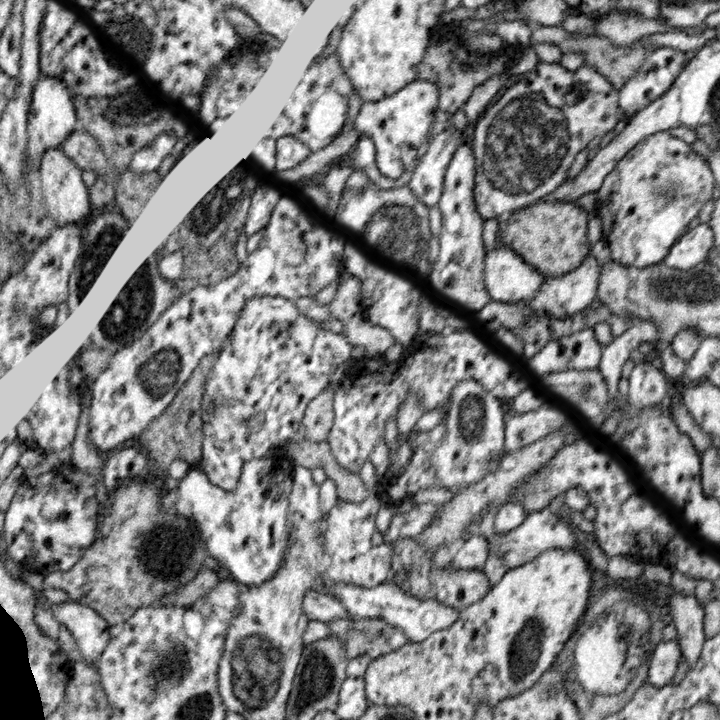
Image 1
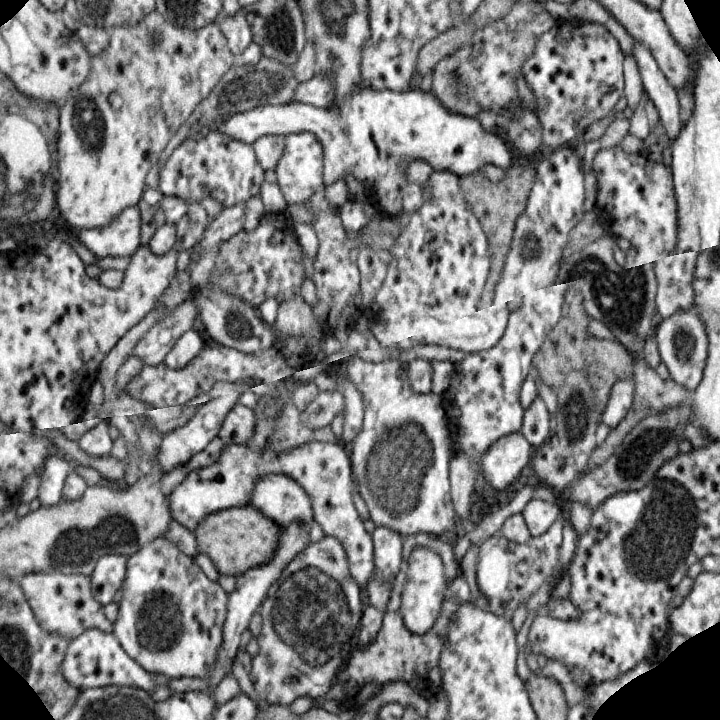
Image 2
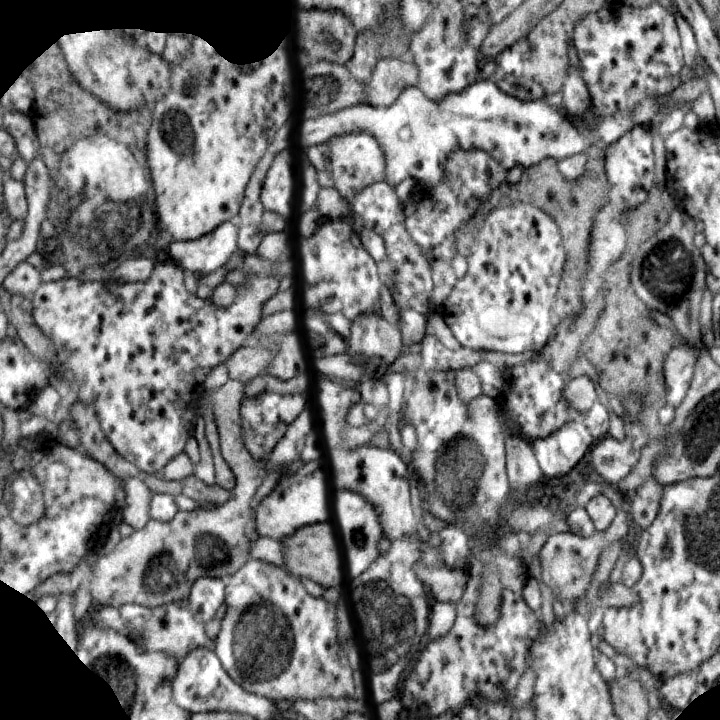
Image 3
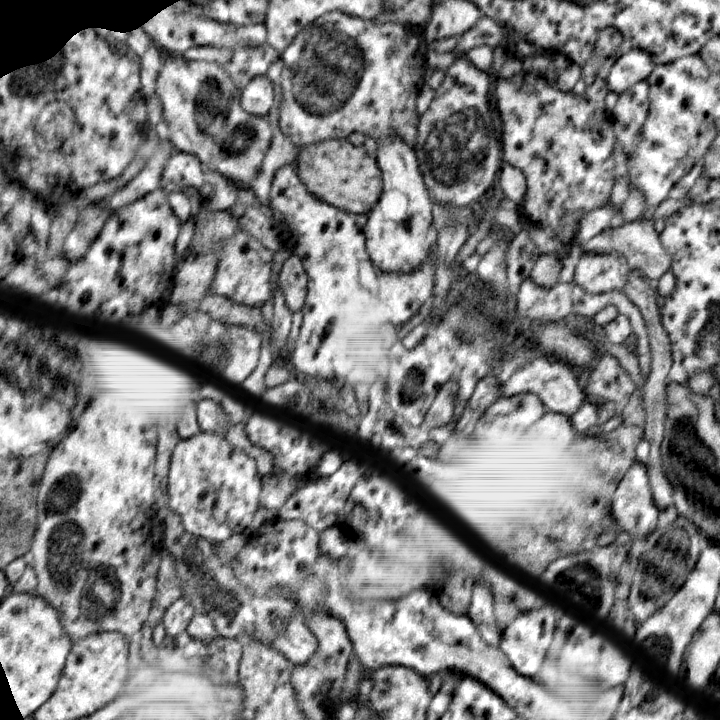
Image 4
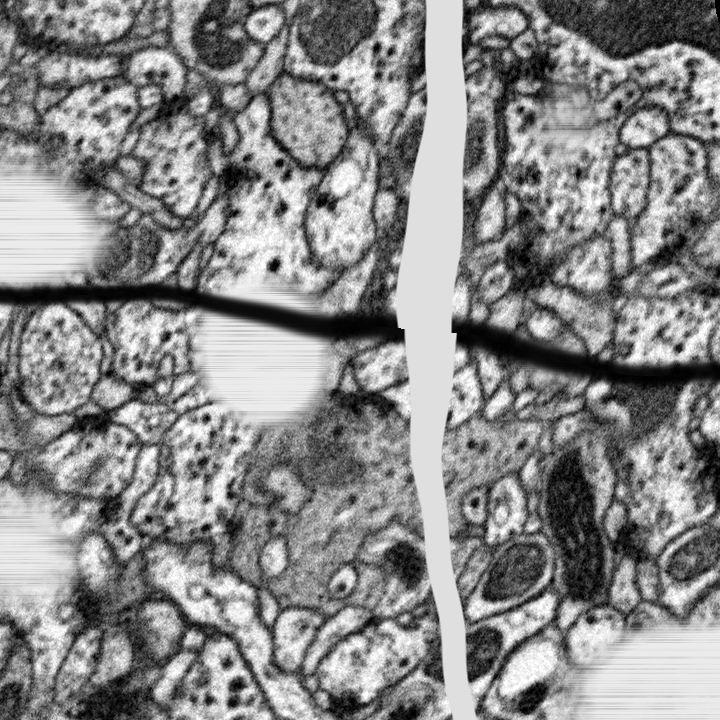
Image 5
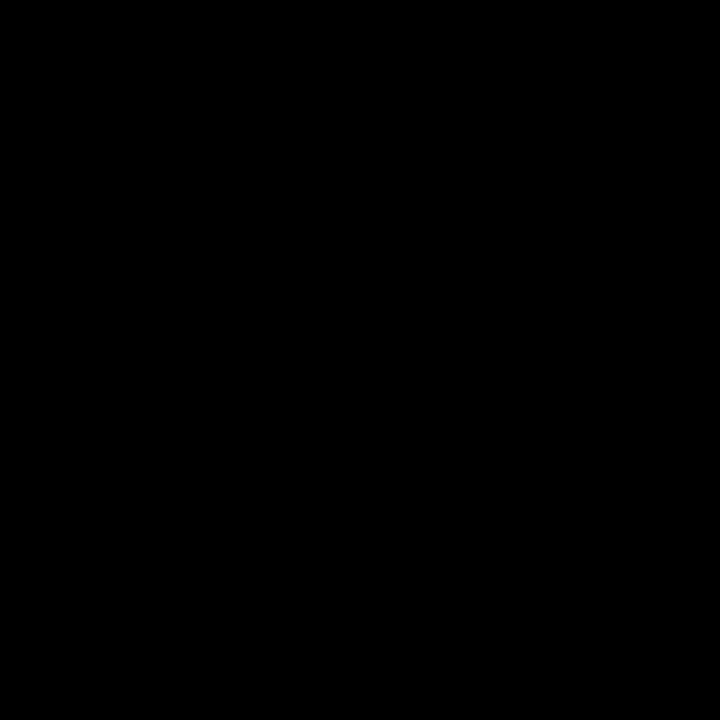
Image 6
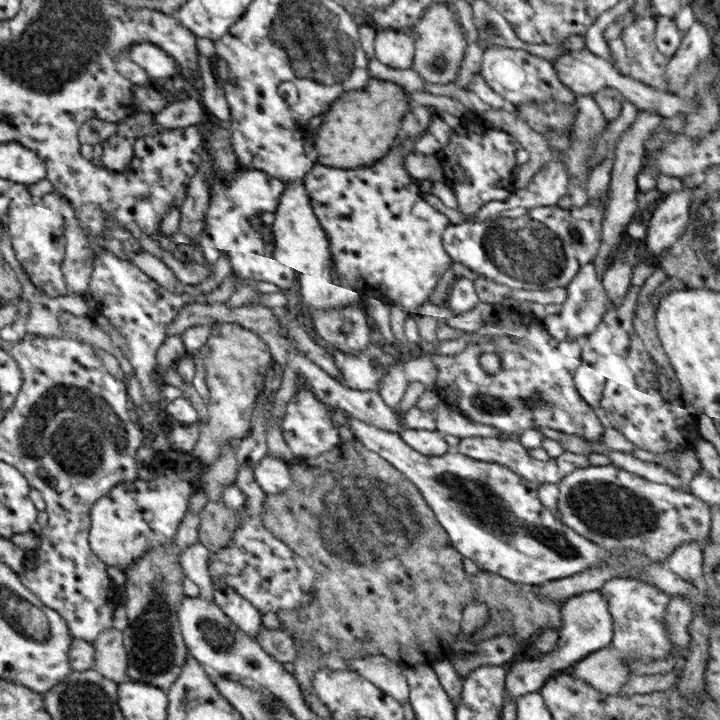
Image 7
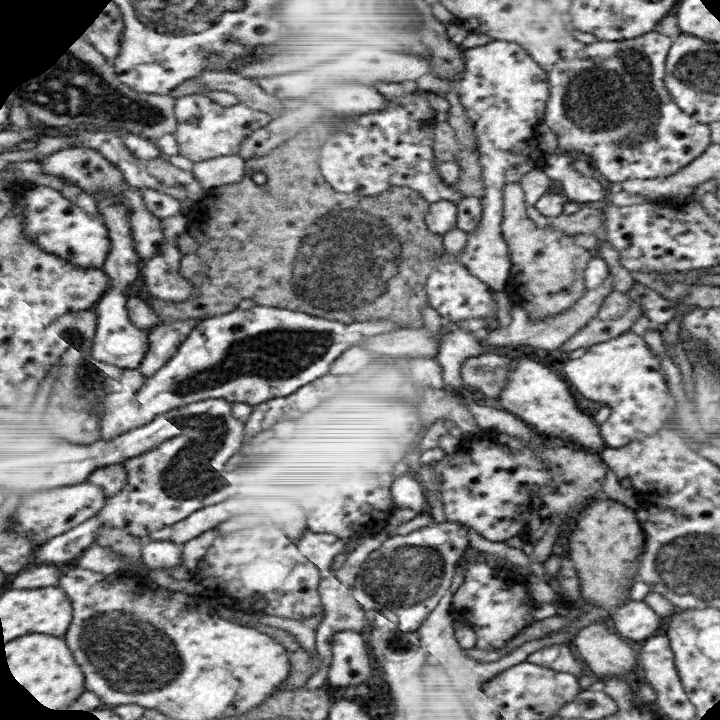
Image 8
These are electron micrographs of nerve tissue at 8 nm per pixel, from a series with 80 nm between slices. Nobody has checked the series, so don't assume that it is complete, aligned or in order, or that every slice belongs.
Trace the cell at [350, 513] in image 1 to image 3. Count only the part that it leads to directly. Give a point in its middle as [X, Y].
[357, 162]

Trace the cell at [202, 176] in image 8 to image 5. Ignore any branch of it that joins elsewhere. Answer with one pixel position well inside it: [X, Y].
[347, 622]

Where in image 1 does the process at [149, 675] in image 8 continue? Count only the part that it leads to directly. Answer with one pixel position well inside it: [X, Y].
[502, 645]

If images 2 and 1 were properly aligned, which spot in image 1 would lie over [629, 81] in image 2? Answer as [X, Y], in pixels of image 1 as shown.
[8, 496]

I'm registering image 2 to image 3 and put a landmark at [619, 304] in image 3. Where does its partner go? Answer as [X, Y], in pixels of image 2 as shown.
[568, 314]

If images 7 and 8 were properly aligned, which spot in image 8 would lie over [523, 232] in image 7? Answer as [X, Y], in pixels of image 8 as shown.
[417, 586]

